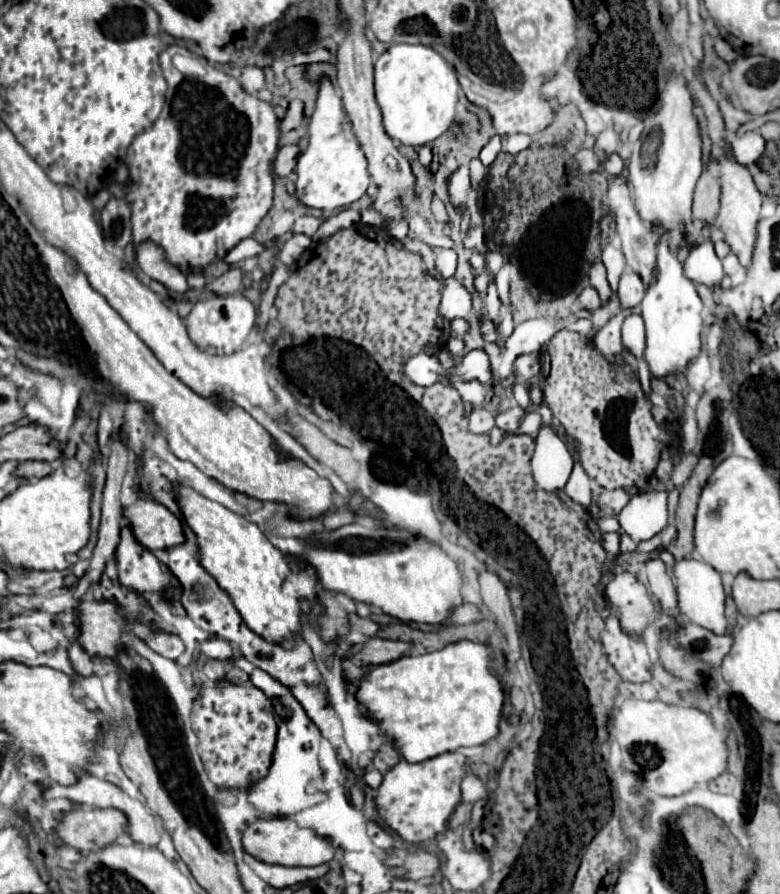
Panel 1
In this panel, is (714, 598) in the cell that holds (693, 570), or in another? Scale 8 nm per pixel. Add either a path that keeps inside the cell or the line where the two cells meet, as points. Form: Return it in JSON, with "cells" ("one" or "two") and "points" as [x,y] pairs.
{"cells":"one","points":[[702,586]]}

